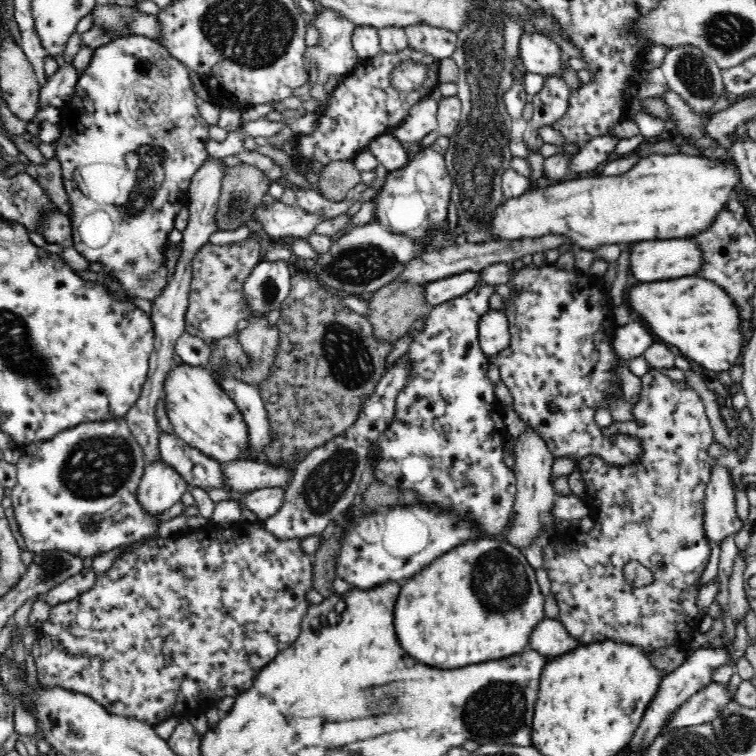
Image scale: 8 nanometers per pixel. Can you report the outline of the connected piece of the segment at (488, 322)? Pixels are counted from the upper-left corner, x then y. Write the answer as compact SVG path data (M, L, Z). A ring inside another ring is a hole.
M504 310L484 313L479 320L479 343L484 356L496 356L510 344L510 323Z

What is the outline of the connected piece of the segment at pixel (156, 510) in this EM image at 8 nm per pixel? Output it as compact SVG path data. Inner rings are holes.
M161 457L156 462L145 464L137 499L147 514L161 514L180 502L187 485L179 471L168 466Z

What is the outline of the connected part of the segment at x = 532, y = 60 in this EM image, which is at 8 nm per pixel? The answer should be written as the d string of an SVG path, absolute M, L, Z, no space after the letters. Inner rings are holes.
M523 32L519 42L519 58L526 68L526 72L541 74L542 76L560 75L566 67L567 56L552 41L542 33Z

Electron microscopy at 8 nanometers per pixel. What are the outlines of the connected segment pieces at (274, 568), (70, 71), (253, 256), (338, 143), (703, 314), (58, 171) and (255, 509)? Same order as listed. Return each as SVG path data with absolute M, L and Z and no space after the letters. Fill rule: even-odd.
M213 521L207 522L200 530L190 530L188 536L180 538L152 538L147 543L125 552L112 563L106 572L96 575L94 588L81 592L68 602L58 603L49 610L49 618L38 628L39 636L32 646L38 683L46 689L60 687L66 691L83 693L116 716L135 718L151 724L151 728L170 717L183 716L207 710L222 700L224 696L240 695L255 683L256 675L290 644L296 642L302 632L302 620L311 602L305 597L308 589L313 589L313 555L304 552L301 539L279 540L261 524L238 522L232 526L232 534L220 532L220 526Z
M64 64L48 77L47 83L40 88L38 108L53 106L64 108L73 97L79 75L72 64Z
M252 236L224 245L209 242L202 245L192 258L193 278L185 314L185 331L212 346L206 368L214 376L218 372L229 374L257 389L270 376L280 346L278 326L270 327L266 313L256 315L244 303L243 287L252 269L261 261L259 250L260 243Z
M409 46L396 53L380 51L372 58L360 60L354 68L339 80L334 92L325 104L317 120L316 128L309 135L296 135L296 163L310 163L306 172L307 179L315 179L330 162L342 160L354 161L377 137L392 134L406 118L410 109L418 100L422 100L432 88L439 86L438 60ZM406 59L420 61L426 65L426 80L410 92L400 92L391 85L391 72L395 66Z
M699 275L678 277L675 280L640 283L629 291L625 303L638 312L655 340L672 347L686 357L699 371L714 370L725 376L732 365L740 361L747 342L744 320L736 303L718 284Z
M54 156L48 159L46 164L30 164L24 168L27 173L36 180L40 187L44 189L44 193L48 195L52 203L58 208L62 214L70 216L70 201L66 190L64 190L64 180L62 179L62 168L60 160Z
M264 487L253 490L238 500L243 509L251 510L258 519L264 520L281 509L284 491L282 487Z

